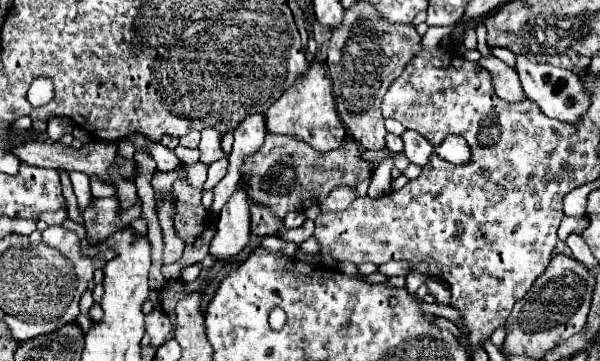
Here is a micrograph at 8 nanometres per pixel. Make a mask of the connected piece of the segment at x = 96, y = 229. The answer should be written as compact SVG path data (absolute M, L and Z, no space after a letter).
M113 196L111 198L101 198L101 200L91 200L87 210L83 212L87 238L93 244L99 244L105 238L109 238L113 232L117 232L121 226L127 226L139 214L141 214L141 206L119 212L117 198L113 198Z

